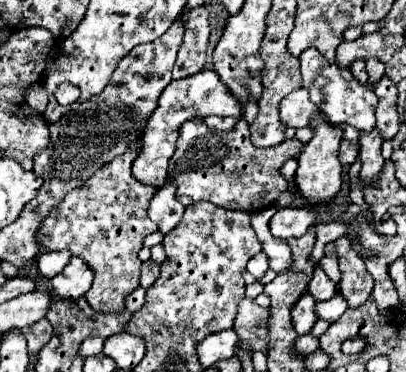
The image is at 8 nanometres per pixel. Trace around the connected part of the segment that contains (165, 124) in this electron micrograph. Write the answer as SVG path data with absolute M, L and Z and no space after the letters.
M214 70L198 72L194 76L170 82L164 88L164 92L162 92L162 96L158 100L158 108L150 116L150 122L148 122L148 126L144 130L142 152L134 160L136 180L140 180L142 184L152 184L156 188L162 186L166 182L166 176L168 176L168 160L174 154L180 126L184 122L188 122L188 120L206 118L206 116L212 116L212 114L216 114L216 116L234 116L234 118L242 116L242 108L238 106L238 98L226 88L226 84L220 82L220 78L218 78L218 74Z

